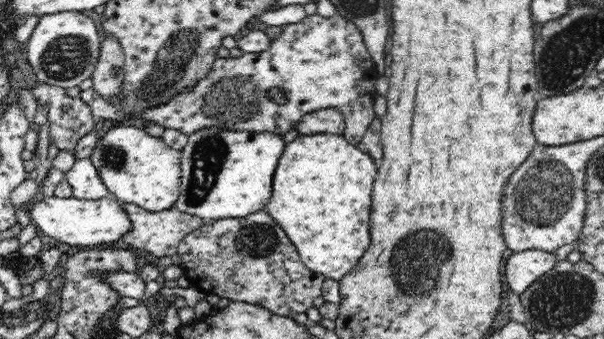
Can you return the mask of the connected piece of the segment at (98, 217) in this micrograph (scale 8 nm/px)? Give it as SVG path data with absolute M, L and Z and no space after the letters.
M45 196L30 208L30 218L50 241L65 242L80 249L91 248L97 244L113 244L122 239L122 236L131 230L132 225L122 206L107 198L85 201Z

